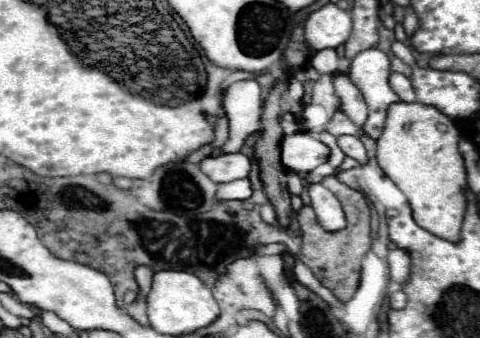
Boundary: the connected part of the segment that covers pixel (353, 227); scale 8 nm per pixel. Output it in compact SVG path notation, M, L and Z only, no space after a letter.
M328 176L322 182L328 182L328 190L336 198L342 198L342 208L344 208L348 224L340 232L328 232L328 230L320 228L312 206L304 206L300 212L294 214L294 218L298 218L298 222L302 226L302 250L296 258L302 260L318 276L318 280L334 292L334 296L338 300L346 302L348 298L352 298L352 294L358 288L362 258L370 250L370 208L366 204L366 198L362 196L362 192L352 190L350 186L342 184L334 176Z

